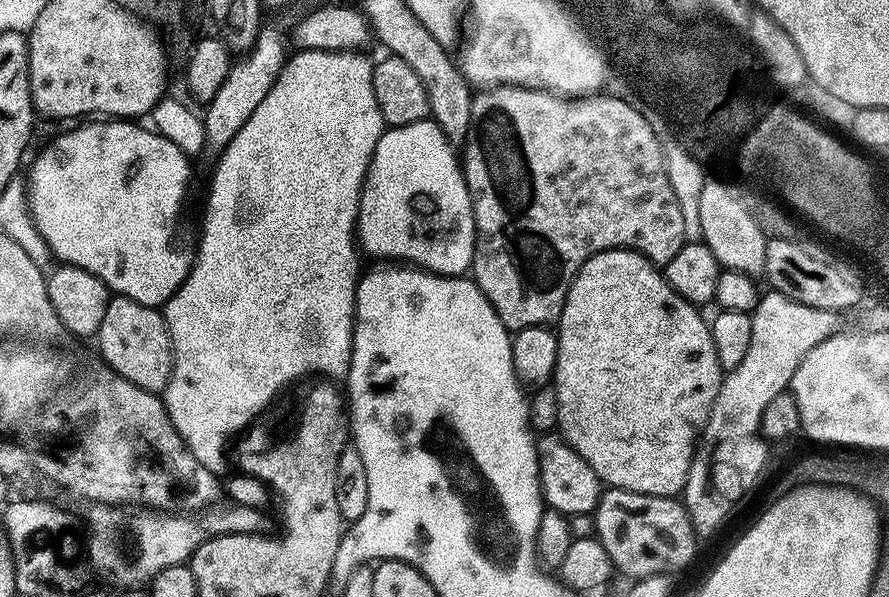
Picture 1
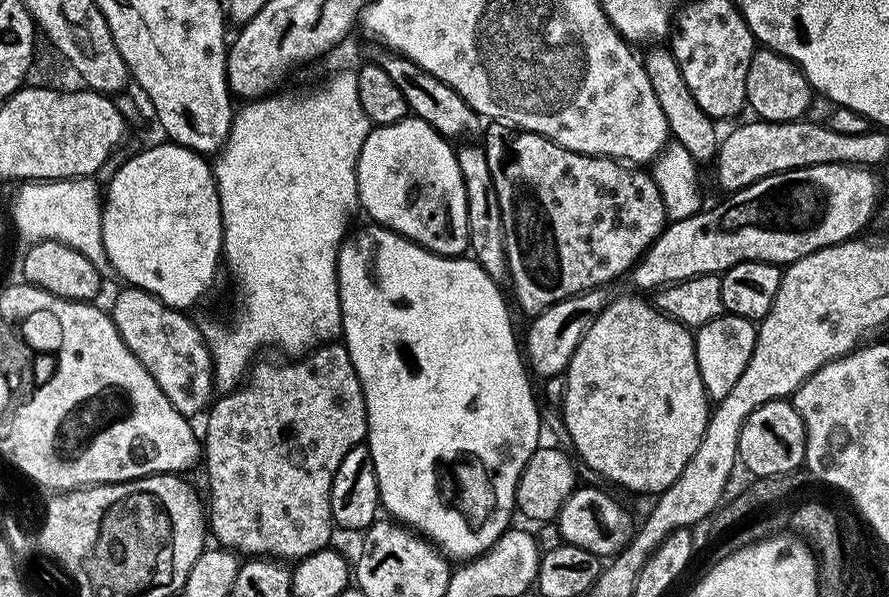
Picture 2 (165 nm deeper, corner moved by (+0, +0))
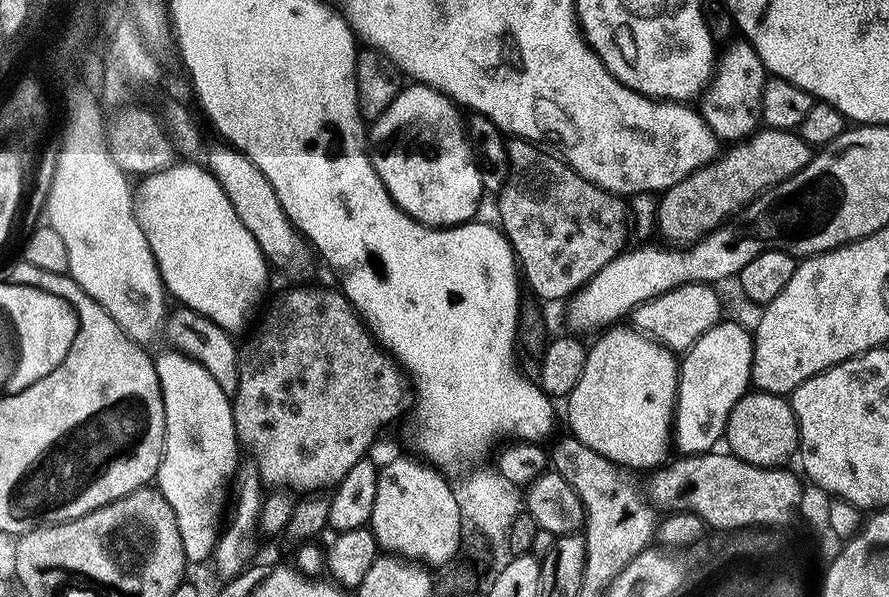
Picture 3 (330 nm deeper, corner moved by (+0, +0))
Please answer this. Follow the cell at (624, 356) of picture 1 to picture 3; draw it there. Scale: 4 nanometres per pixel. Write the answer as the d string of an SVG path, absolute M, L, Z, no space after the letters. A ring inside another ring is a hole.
M612 326L601 331L588 348L586 370L578 378L578 386L567 396L568 424L571 435L582 441L590 450L602 454L625 469L655 469L665 463L670 441L674 436L676 414L676 387L680 385L677 357L671 349L663 348L657 340L642 335L631 326Z

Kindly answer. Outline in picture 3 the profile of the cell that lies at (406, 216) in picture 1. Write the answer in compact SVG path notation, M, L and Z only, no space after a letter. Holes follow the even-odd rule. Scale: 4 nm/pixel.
M419 82L409 85L409 88L408 85L401 87L398 98L394 98L394 102L390 102L388 109L371 125L370 151L374 170L378 170L378 178L382 178L392 201L419 224L431 224L433 228L467 224L475 217L472 215L485 190L478 174L477 157L466 131L465 117L460 117L461 109L437 88Z

